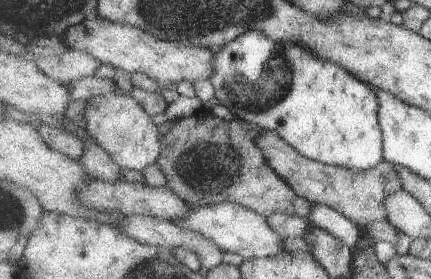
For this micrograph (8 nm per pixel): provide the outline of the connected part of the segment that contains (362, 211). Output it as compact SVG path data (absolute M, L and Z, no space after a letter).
M264 131L257 138L258 146L271 167L306 200L314 205L326 205L353 220L360 226L372 222L388 220L386 198L403 188L397 168L393 162L382 161L377 167L366 170L354 170L308 158L300 154L287 140L276 131Z

